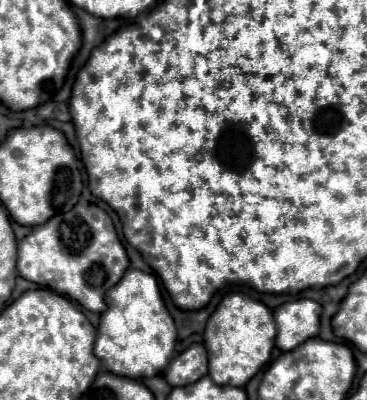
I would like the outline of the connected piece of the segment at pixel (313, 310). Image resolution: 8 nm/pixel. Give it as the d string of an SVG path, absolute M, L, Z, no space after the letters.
M306 298L278 306L274 310L274 320L278 328L276 346L282 352L290 352L290 348L298 348L298 344L304 344L308 338L318 336L320 314L322 306Z

